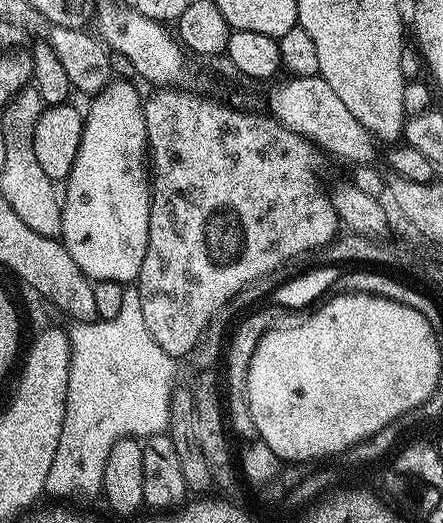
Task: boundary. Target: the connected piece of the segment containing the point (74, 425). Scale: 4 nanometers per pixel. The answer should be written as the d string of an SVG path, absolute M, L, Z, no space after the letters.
M136 285L125 286L122 310L118 317L76 321L71 326L67 328L72 352L70 377L66 385L66 413L62 421L62 437L58 437L58 453L54 453L54 461L50 461L50 473L46 473L44 489L56 501L77 499L84 503L87 499L101 498L104 489L102 473L106 469L106 456L114 446L114 441L167 432L177 360L165 353L154 337L150 337L150 329L146 329L146 321L142 317L140 289Z

